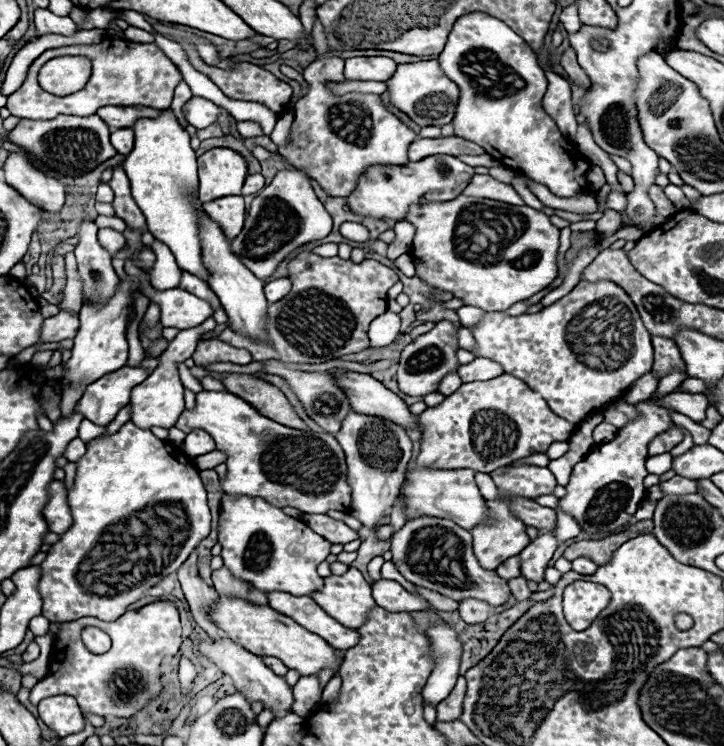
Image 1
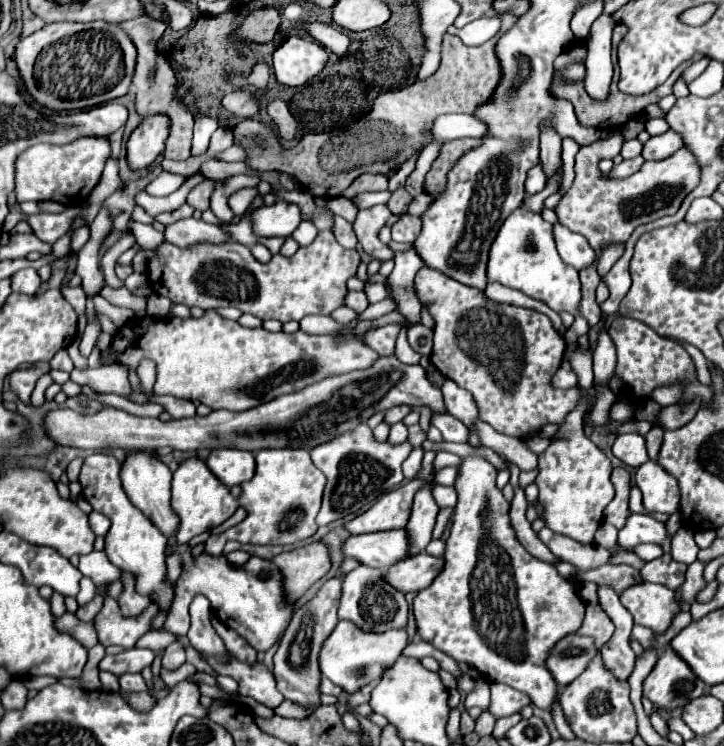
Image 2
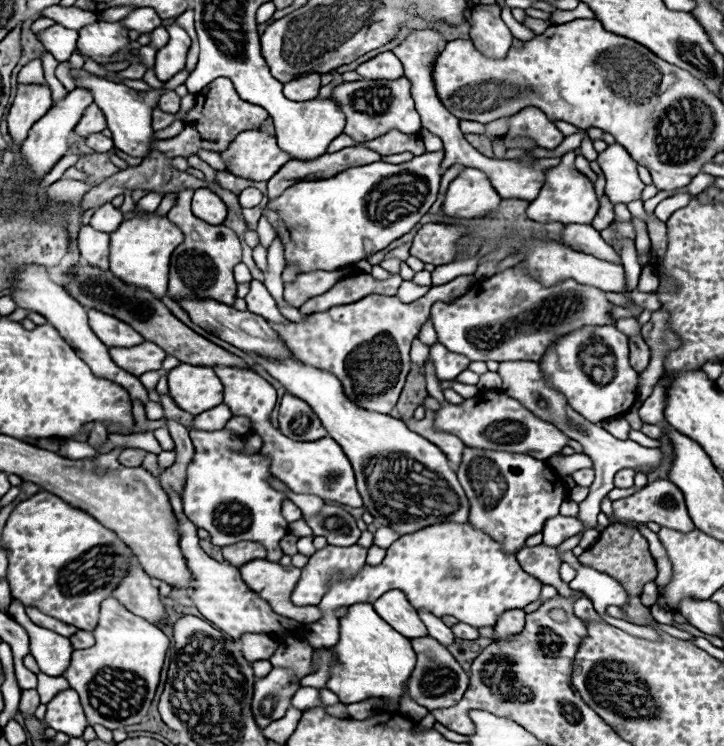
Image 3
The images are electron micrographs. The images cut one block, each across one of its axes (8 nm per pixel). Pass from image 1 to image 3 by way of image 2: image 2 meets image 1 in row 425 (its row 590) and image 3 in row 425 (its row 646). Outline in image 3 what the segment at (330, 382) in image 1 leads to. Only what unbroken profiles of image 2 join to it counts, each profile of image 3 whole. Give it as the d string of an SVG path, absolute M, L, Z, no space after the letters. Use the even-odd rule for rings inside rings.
M284 394L280 402L278 428L284 436L298 442L314 442L328 434L316 414L312 414L312 408L292 394Z

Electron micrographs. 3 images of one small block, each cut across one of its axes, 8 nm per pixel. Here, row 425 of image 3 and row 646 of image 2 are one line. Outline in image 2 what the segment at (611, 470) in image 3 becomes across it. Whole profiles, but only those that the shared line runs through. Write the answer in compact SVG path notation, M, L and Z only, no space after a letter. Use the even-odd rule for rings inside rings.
M568 634L548 652L546 668L552 672L552 678L558 686L568 686L580 672L584 672L586 662L596 654L598 646L592 638Z

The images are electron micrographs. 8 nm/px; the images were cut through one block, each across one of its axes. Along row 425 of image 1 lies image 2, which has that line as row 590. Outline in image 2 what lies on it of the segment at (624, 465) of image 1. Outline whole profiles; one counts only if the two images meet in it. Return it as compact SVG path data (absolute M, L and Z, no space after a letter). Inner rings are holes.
M652 582L628 588L620 596L620 602L634 616L636 624L650 628L654 634L664 634L670 628L674 616L680 612L674 590Z

